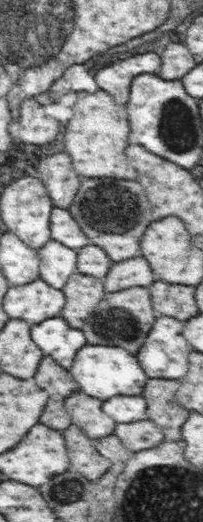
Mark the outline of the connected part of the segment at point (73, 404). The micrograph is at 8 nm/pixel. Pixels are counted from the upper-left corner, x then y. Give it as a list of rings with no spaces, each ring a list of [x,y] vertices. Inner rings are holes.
[[[81,389],[65,399],[65,409],[79,426],[93,440],[115,434],[117,422],[102,410],[104,402],[88,396]]]

